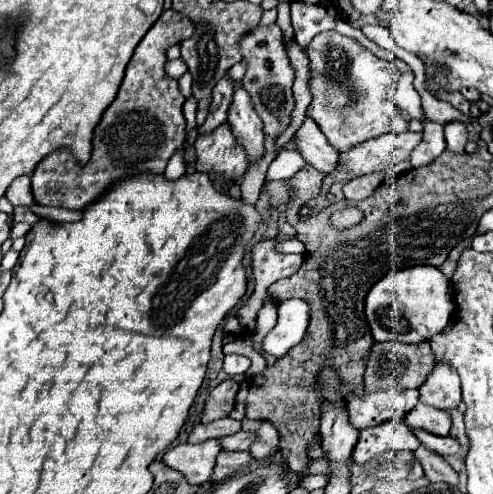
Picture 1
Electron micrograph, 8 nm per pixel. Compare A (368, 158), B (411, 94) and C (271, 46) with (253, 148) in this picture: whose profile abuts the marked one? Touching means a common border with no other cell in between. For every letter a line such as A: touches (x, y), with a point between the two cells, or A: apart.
A: apart
B: apart
C: touches (255, 109)

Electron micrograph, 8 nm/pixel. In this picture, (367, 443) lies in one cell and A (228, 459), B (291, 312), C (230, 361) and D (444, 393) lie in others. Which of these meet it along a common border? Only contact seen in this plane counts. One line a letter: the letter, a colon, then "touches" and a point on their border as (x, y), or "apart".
A: apart
B: apart
C: apart
D: apart

